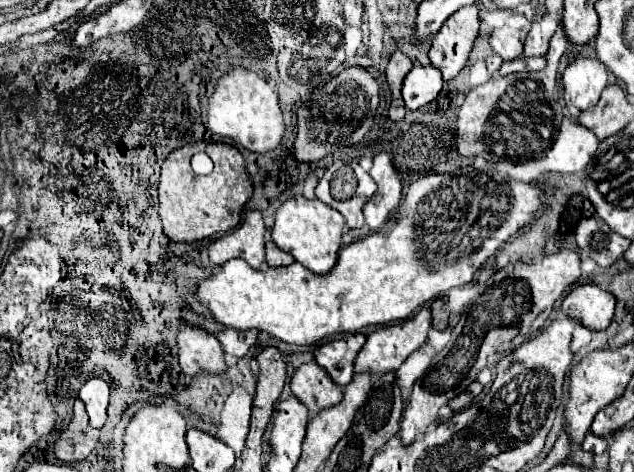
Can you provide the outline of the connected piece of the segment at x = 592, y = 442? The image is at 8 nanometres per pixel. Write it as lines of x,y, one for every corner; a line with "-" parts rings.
587,433
585,439
583,439
583,443
581,443
581,447
583,447
585,451
591,451
591,453
595,453
595,455
601,455
601,453
607,451
607,441
601,439
601,437
595,437
593,433

